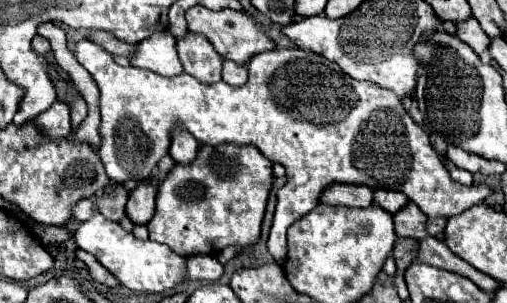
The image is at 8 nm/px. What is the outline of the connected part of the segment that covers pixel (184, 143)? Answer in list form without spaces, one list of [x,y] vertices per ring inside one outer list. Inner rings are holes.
[[[177,126],[171,132],[169,154],[173,156],[177,164],[189,164],[197,156],[197,150],[199,150],[199,142],[189,132],[185,132],[181,126]]]

